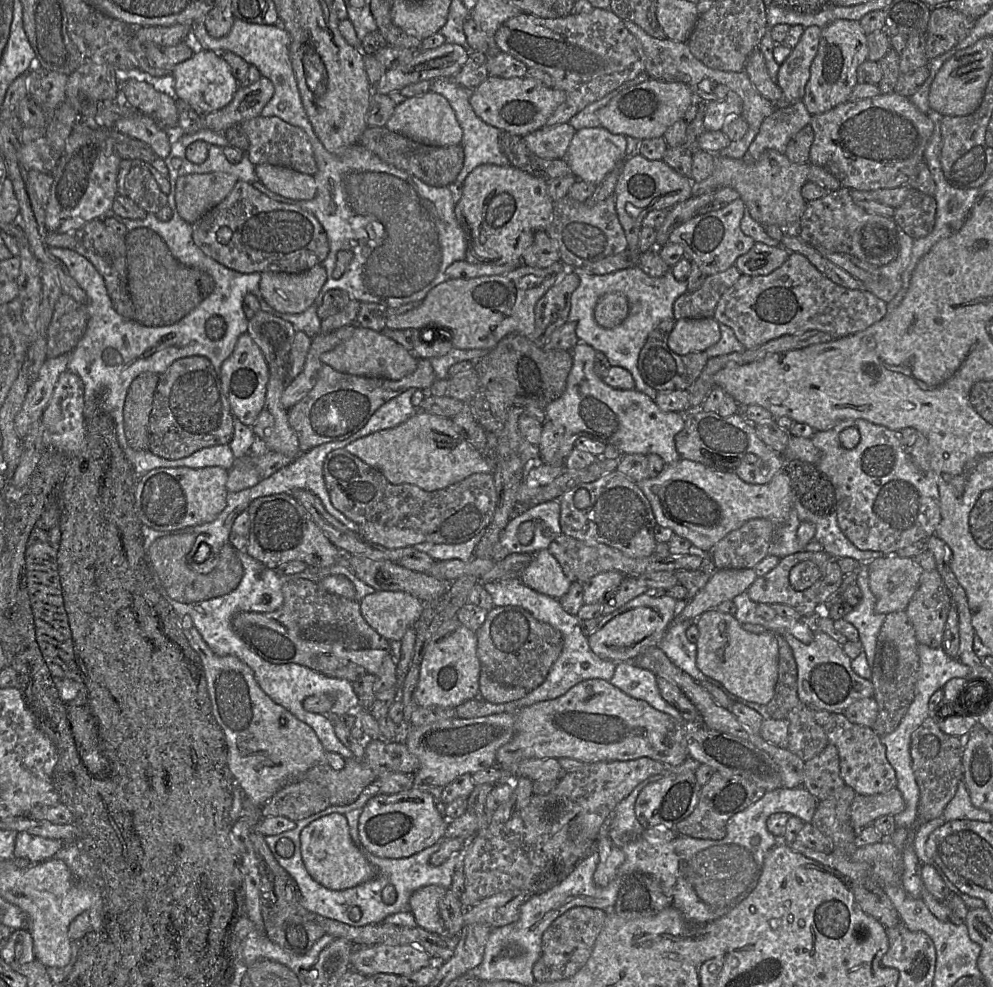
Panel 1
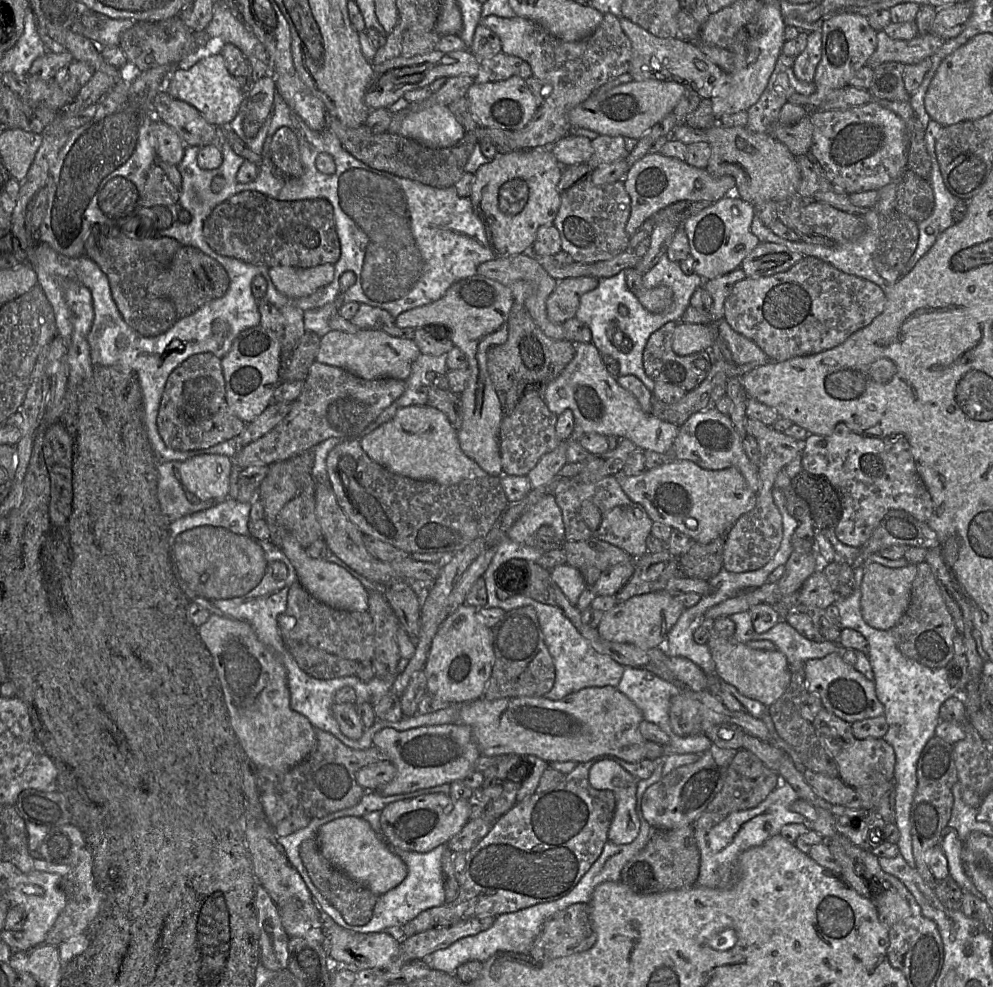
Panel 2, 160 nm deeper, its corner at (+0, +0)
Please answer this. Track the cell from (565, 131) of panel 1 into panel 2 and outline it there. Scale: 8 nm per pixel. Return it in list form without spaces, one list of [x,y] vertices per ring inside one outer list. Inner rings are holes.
[[[569,133],[550,147],[562,167],[585,164],[593,154],[591,140]]]

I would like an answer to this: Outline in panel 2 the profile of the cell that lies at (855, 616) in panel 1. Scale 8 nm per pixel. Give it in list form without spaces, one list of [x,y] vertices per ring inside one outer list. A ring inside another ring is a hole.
[[[864,565],[853,569],[854,589],[850,596],[837,600],[842,628],[851,628],[861,633],[869,645],[868,660],[874,674],[876,696],[884,707],[888,730],[883,736],[893,749],[895,756],[895,824],[899,830],[896,845],[907,864],[915,869],[910,834],[910,809],[917,787],[916,768],[920,754],[926,743],[935,736],[935,728],[941,721],[939,710],[950,697],[959,695],[948,681],[947,669],[931,669],[905,657],[897,648],[889,630],[879,630],[869,626],[861,614],[861,582]]]

